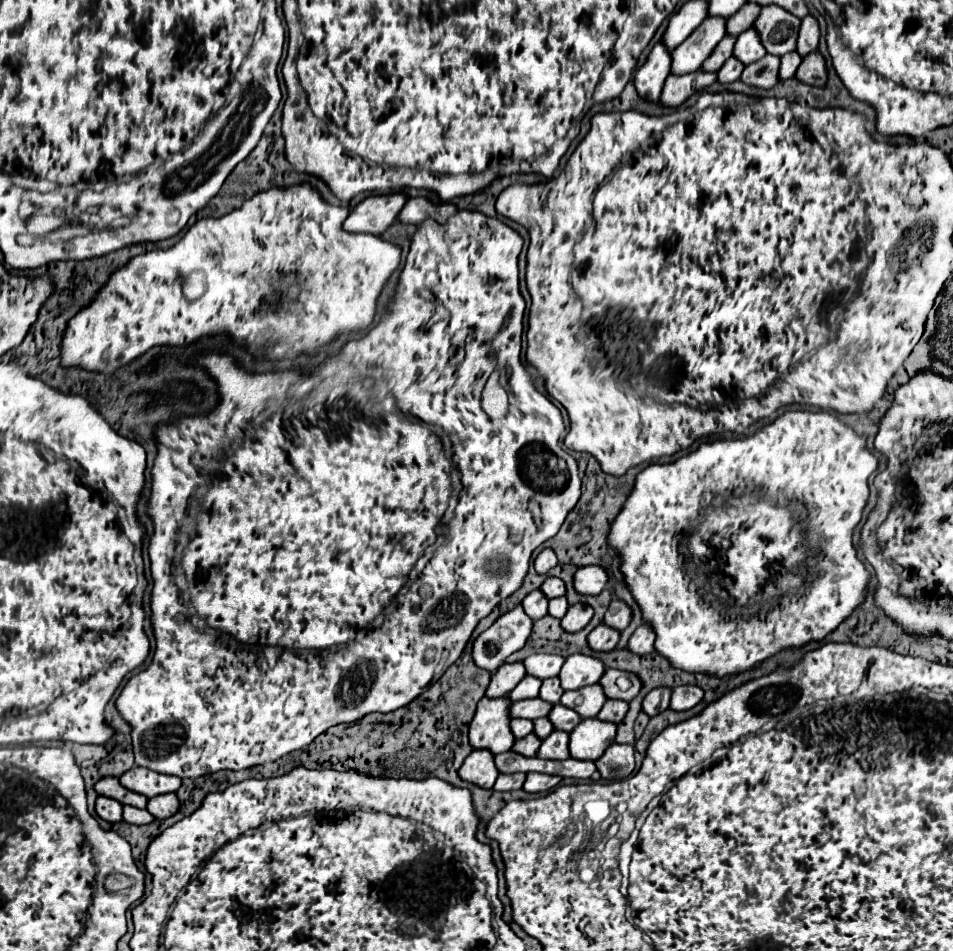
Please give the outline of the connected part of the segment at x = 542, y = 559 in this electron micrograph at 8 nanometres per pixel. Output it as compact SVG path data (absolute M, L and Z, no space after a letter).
M544 548L538 556L536 556L536 560L534 560L534 568L536 568L536 572L538 574L546 574L550 568L554 568L558 564L558 558L556 558L556 554L550 550L550 548Z

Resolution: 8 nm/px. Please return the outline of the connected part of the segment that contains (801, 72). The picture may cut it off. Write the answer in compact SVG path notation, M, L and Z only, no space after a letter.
M812 52L802 58L800 68L796 70L796 78L810 86L824 86L826 84L826 62L820 52Z

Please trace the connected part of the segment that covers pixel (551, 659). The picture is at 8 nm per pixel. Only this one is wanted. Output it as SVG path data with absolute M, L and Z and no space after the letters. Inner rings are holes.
M532 654L524 660L526 674L540 680L554 678L560 672L562 664L564 664L564 658L558 654Z

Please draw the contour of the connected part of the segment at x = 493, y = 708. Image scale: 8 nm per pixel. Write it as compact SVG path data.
M482 698L474 720L470 722L470 746L474 750L490 750L500 754L512 748L514 736L510 732L510 700Z

